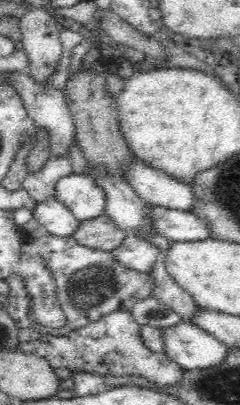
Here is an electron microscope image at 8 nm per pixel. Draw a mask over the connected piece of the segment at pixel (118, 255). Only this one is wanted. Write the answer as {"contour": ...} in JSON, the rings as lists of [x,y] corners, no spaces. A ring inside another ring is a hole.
{"contour":[[[129,233],[119,247],[109,251],[109,256],[127,269],[147,273],[158,260],[159,253],[159,247]]]}

